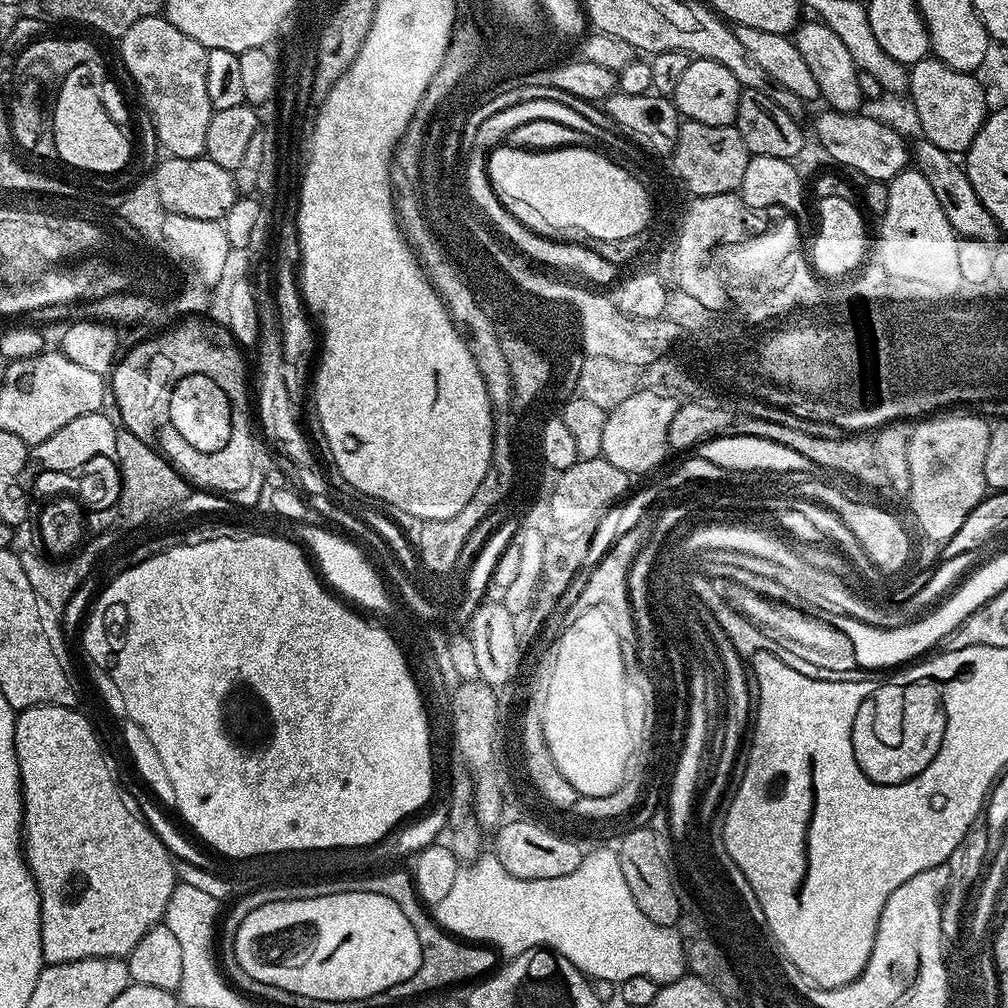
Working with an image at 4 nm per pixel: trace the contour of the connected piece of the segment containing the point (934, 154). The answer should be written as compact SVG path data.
M920 138L914 144L914 168L923 174L926 182L930 182L930 190L938 197L938 206L942 206L942 214L946 214L946 222L956 232L957 237L964 240L978 240L991 245L1002 236L999 226L994 222L990 210L982 206L982 198L974 194L974 186L970 186L970 178L966 174L963 163L953 153L934 146L934 142Z

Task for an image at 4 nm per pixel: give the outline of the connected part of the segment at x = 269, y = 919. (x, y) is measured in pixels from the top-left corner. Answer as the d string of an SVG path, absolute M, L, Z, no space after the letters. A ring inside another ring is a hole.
M332 890L318 898L270 901L242 918L242 926L238 926L231 940L230 951L250 978L266 982L266 986L278 986L293 996L326 1002L371 1001L376 987L392 984L394 978L408 976L408 960L422 959L418 934L414 934L414 926L410 926L406 914L402 914L390 898L373 892Z

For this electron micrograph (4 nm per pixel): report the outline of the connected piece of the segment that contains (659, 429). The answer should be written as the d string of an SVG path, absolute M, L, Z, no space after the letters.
M639 390L632 397L607 413L605 429L602 430L601 450L603 459L609 460L618 470L635 474L656 468L670 452L668 431L670 422L678 409L675 395Z

